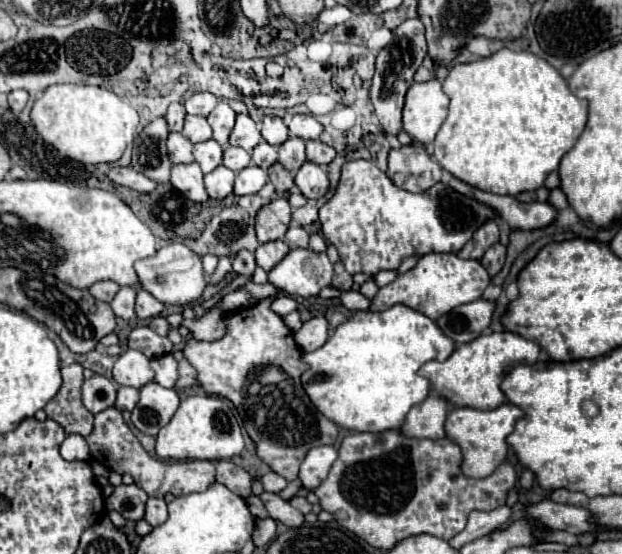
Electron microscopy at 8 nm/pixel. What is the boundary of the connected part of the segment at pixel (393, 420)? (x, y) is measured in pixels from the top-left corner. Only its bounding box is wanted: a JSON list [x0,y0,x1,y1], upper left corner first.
[301,305,455,433]

